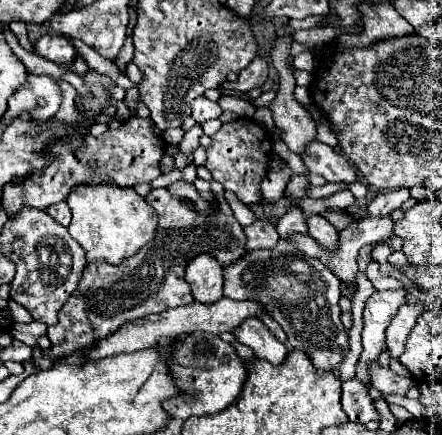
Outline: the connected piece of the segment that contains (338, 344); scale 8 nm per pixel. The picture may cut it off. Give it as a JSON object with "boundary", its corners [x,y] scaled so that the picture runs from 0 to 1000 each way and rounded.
{"boundary":[[[672,469],[649,478],[649,492],[627,510],[627,533],[631,533],[631,561],[613,575],[572,575],[554,584],[541,602],[523,607],[509,616],[509,680],[527,690],[581,690],[604,703],[604,717],[613,731],[622,731],[636,754],[649,768],[649,786],[667,805],[686,805],[699,828],[708,832],[713,846],[735,851],[735,855],[762,855],[762,841],[776,832],[781,814],[790,809],[790,768],[771,745],[771,708],[767,708],[767,685],[771,685],[771,648],[762,648],[762,634],[749,621],[735,621],[726,602],[713,602],[708,593],[690,593],[658,556],[645,547],[663,533],[686,533],[690,529],[690,506],[681,501],[681,483]]]}

